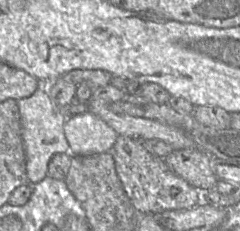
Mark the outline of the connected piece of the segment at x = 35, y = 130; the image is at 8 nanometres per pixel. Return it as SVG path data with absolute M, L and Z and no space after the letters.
M41 85L30 97L16 101L21 119L27 178L29 183L35 184L47 176L48 164L53 155L69 152L69 144L64 134L67 116L53 104L46 85Z

